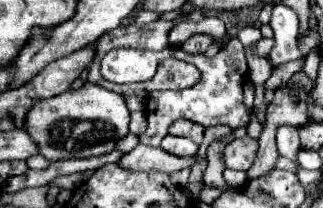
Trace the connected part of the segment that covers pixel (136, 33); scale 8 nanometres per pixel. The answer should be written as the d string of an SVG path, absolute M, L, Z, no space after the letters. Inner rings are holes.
M157 20L153 24L147 26L127 26L127 28L117 28L113 30L113 34L105 34L105 38L99 38L95 42L97 54L95 60L89 68L89 82L99 84L103 88L109 88L113 92L119 92L119 84L107 82L101 74L99 74L99 64L103 60L103 56L113 50L113 48L139 48L139 50L163 50L169 46L169 30L175 24L169 20Z

